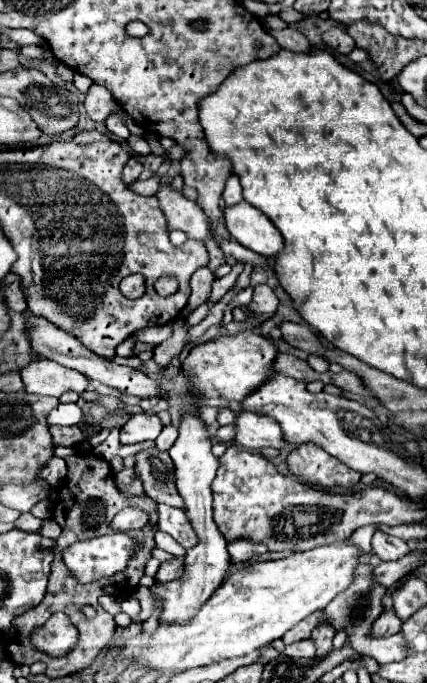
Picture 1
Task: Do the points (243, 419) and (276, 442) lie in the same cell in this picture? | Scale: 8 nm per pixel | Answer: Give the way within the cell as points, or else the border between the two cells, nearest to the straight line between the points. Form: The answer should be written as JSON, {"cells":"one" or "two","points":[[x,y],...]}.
{"cells":"one","points":[[260,431]]}

